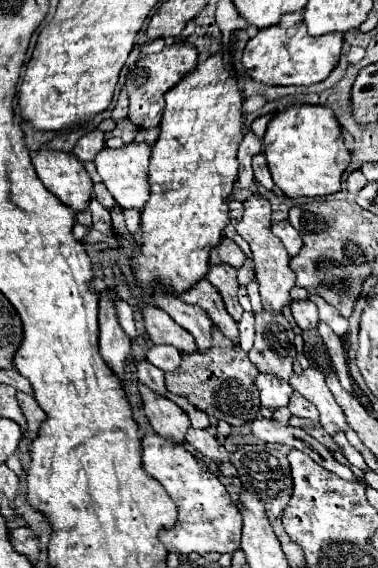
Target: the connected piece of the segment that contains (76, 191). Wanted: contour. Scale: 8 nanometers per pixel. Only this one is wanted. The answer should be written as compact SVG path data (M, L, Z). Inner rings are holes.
M39 150L33 156L33 166L43 186L65 206L73 212L83 212L89 208L93 182L85 172L83 162L79 162L73 154Z

